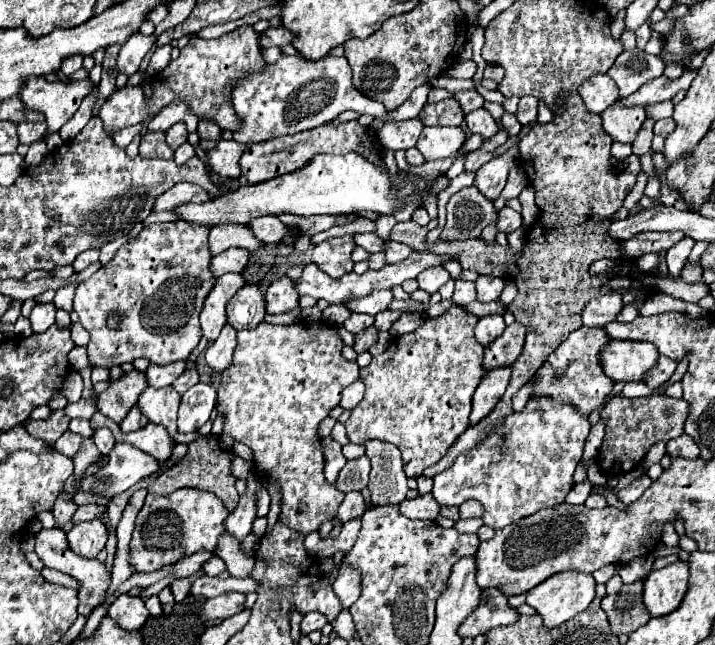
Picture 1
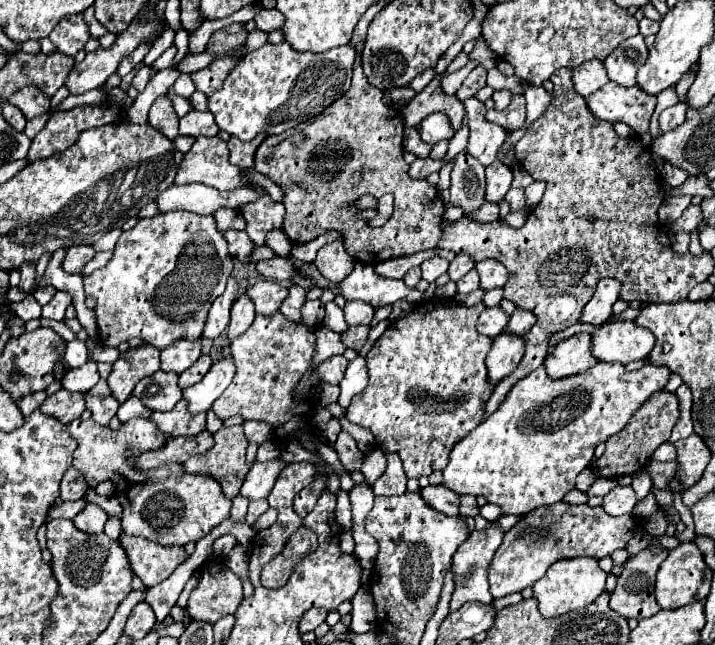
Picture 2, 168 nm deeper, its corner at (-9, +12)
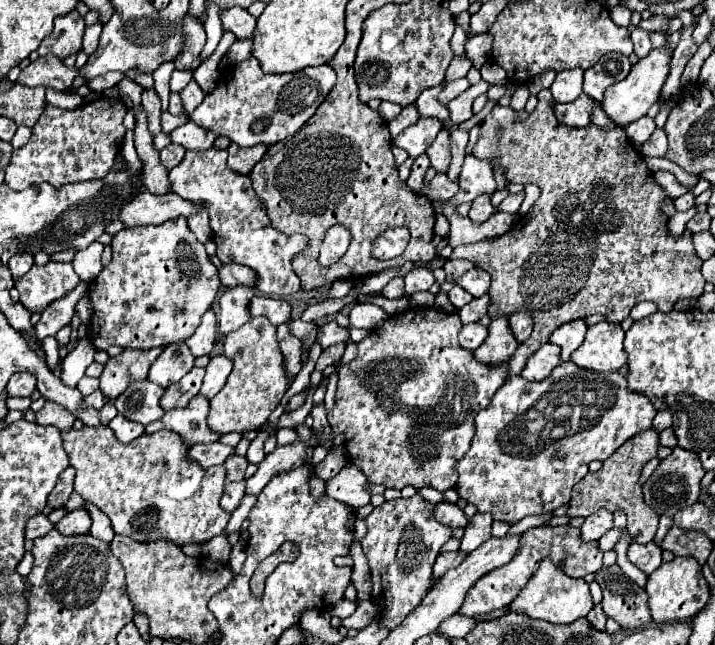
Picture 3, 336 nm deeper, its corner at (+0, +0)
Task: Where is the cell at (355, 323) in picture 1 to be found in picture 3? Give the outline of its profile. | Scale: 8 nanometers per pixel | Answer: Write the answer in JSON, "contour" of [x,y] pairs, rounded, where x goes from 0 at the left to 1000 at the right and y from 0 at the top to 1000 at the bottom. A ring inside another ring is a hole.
{"contour":[[[462,496],[445,515],[445,527],[448,527],[450,540],[459,540],[459,536],[473,533],[473,530],[487,530],[490,527],[490,512],[476,505],[470,496]]]}

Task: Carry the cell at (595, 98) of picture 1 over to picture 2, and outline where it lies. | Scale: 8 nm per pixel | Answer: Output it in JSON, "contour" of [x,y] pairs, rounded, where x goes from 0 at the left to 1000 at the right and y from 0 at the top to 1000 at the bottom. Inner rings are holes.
{"contour":[[[821,93],[807,105],[801,105],[799,124],[801,124],[804,143],[813,149],[824,149],[827,143],[832,143],[835,136],[852,127],[849,112],[843,112],[843,96],[838,93]]]}

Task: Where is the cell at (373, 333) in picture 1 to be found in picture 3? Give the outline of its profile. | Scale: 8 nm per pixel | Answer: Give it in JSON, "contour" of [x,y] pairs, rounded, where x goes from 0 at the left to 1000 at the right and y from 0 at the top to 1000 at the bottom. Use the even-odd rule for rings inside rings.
{"contour":[[[467,533],[467,536],[456,540],[456,543],[448,549],[445,561],[442,561],[442,574],[453,574],[453,571],[464,567],[467,561],[473,561],[473,558],[478,555],[478,549],[481,549],[481,540],[484,540],[484,533]]]}

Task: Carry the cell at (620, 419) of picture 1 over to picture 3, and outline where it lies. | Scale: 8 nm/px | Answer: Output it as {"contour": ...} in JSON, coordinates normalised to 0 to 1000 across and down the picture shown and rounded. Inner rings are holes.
{"contour":[[[906,664],[903,670],[887,676],[887,682],[878,682],[876,688],[870,688],[870,695],[864,695],[864,701],[859,701],[859,707],[853,707],[845,722],[831,732],[817,738],[800,760],[800,775],[797,775],[797,791],[794,800],[825,800],[828,794],[848,788],[853,794],[859,794],[862,788],[870,788],[873,797],[878,800],[878,828],[887,840],[892,843],[903,843],[912,840],[917,822],[920,822],[920,797],[915,794],[915,788],[903,784],[898,775],[898,757],[892,750],[895,732],[901,726],[903,716],[909,716],[923,691],[923,679],[920,670],[915,664]]]}

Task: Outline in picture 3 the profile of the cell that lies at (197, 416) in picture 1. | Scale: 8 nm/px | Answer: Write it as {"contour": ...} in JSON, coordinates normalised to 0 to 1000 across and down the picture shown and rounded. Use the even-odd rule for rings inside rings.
{"contour":[[[313,549],[294,555],[294,564],[288,567],[288,583],[285,583],[285,592],[277,611],[297,620],[313,602],[322,577],[324,577],[324,561]]]}

